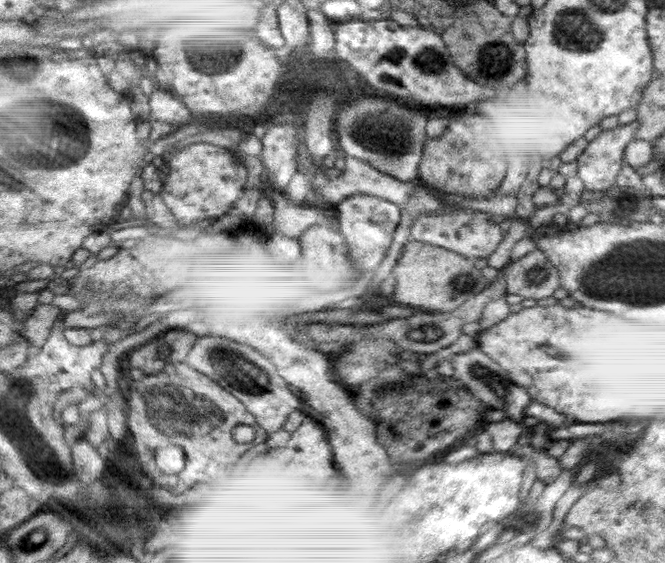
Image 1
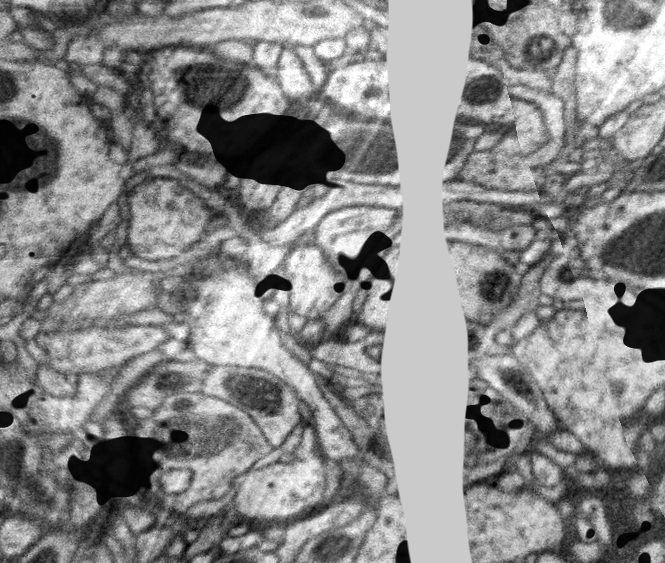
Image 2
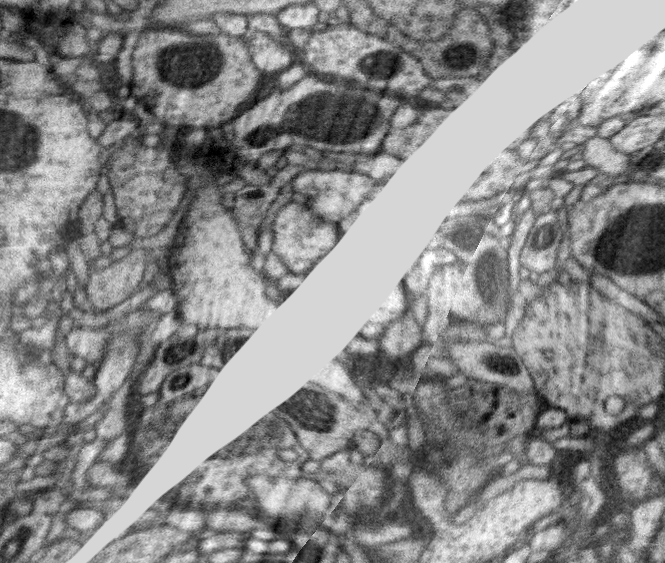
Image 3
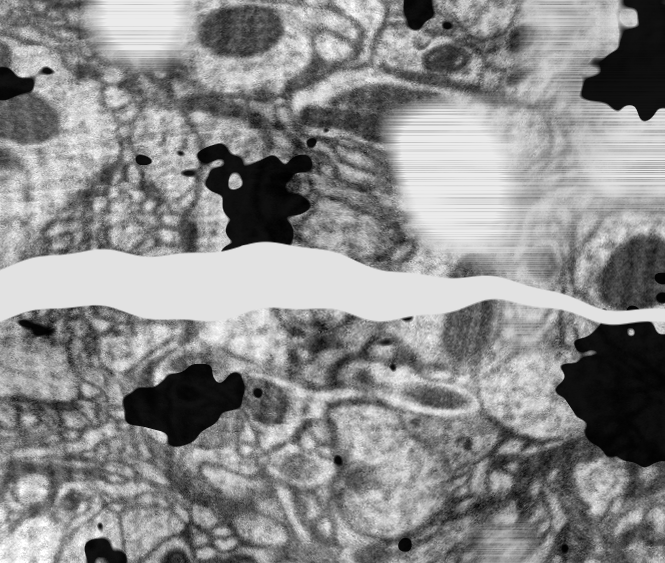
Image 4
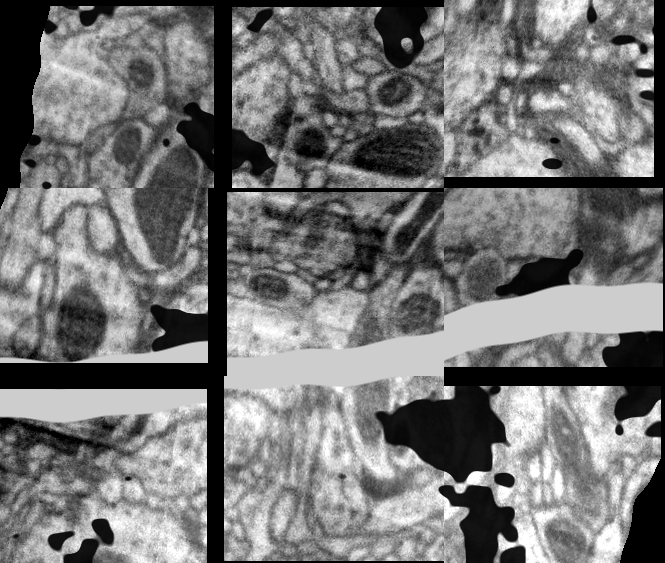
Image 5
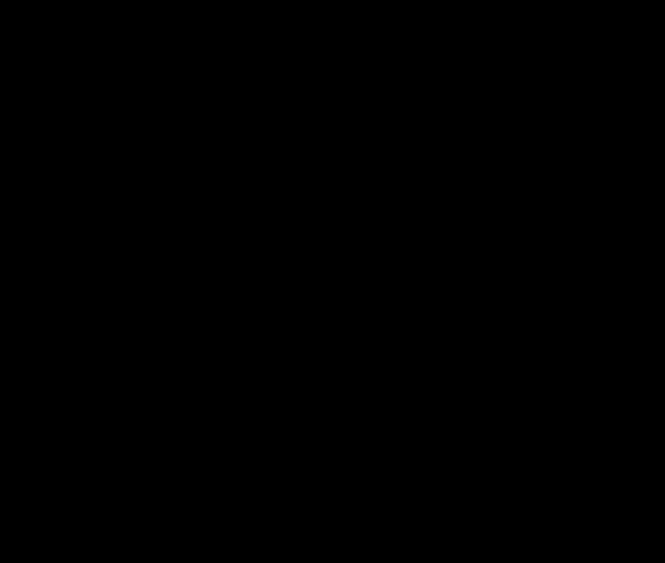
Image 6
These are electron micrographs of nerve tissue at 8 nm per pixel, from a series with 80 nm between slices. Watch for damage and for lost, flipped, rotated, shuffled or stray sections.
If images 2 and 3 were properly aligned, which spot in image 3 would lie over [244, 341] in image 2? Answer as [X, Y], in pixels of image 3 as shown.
[225, 300]

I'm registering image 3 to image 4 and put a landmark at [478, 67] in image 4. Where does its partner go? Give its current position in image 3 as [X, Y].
[412, 74]

